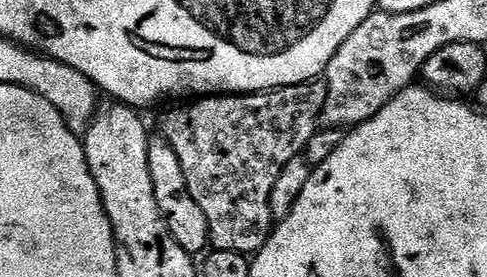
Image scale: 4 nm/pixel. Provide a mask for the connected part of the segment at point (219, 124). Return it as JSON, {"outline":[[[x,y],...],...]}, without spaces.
{"outline":[[[311,81],[309,83],[288,85],[287,87],[277,87],[275,91],[255,91],[245,95],[208,95],[195,98],[185,105],[171,106],[174,108],[162,119],[162,131],[160,131],[160,135],[161,138],[168,141],[168,145],[172,145],[172,150],[176,152],[176,157],[180,157],[180,169],[184,169],[184,181],[186,182],[188,193],[192,197],[192,201],[196,201],[196,205],[200,205],[204,217],[208,217],[210,247],[213,250],[231,251],[232,253],[240,253],[241,255],[250,257],[269,241],[270,233],[276,226],[276,220],[272,213],[272,205],[270,204],[272,201],[272,188],[276,186],[276,180],[280,178],[280,172],[284,170],[284,165],[288,165],[288,161],[292,161],[292,157],[303,154],[308,141],[312,141],[312,137],[320,129],[322,110],[326,104],[327,97],[328,89],[325,82]]]}

